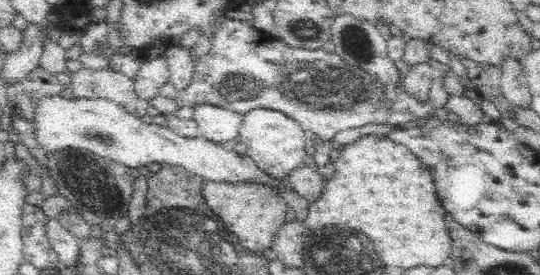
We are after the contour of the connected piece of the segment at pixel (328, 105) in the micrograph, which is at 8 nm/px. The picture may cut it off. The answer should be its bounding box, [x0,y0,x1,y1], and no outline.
[173,18,434,143]

